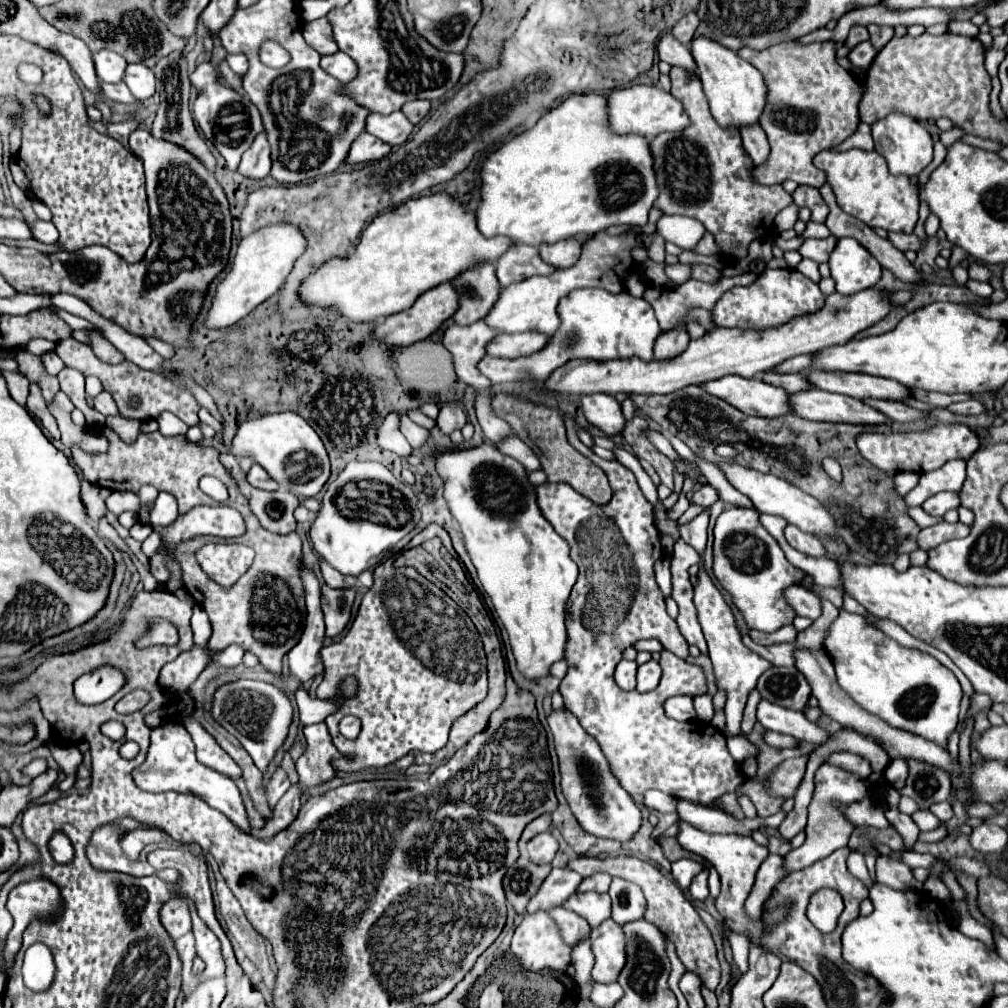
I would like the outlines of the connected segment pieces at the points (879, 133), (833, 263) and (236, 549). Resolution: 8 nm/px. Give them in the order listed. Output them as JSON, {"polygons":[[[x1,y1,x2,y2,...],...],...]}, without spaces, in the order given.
{"polygons":[[[900,111,886,115,882,121,876,121,872,125,872,137,874,137,874,151,878,151,886,159,888,169,894,175,916,177,932,161,932,137,928,129,910,115,904,115]],[[850,237,838,239,828,263,832,279,836,281,836,291,842,295,870,289,882,277,882,267,876,257]],[[208,543,204,545,198,553,196,559,200,567,210,575,220,585,234,585,246,569,252,565,254,551,246,545,214,545]]]}

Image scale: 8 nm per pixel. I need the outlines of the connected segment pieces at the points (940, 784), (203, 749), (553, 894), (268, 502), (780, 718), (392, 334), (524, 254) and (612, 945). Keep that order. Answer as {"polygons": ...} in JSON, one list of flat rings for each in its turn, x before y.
{"polygons":[[[914,759,908,761,908,765,910,773,906,779,906,789,900,789,900,795,914,799,920,809,930,809,930,805,950,797,950,781,946,773]],[[193,714,182,719,182,724,190,735,192,735,192,741,196,745,196,757,200,763,204,763,206,767,210,769,216,769,218,773,224,773,228,777,240,777,242,771,240,767,232,761,232,757,218,747,218,743,214,741,212,735,208,735,200,724,192,719]],[[552,869,546,881,542,883,540,891,530,899,528,911,540,911,540,909,550,909,552,905,564,903,572,893,576,893,578,885,582,883,582,875,570,871,570,869]],[[228,453,220,455,220,463,228,469,228,473,238,481,240,491,248,497,250,507,254,511,254,515,258,517,260,525,270,531,270,533,278,533,278,535,286,535,286,533,294,533,296,531,296,519,294,519,294,509,300,505,298,497,290,491,262,491,262,489,254,489,248,481,246,475,242,473,238,461,234,457,230,457]],[[762,699,758,703,756,719,758,719,758,723,764,729,776,731,776,733,784,733,784,735,792,735,800,743,812,741,812,743,822,745,822,743,826,743,830,739,830,733,826,733,816,723,806,721,806,717,804,717,802,711,782,709,782,707,766,701,766,699]],[[440,283,438,287,422,293,410,309,402,311,402,313,394,313,394,315,386,317,384,321,378,321,376,323,376,337,380,341,384,341,386,345,406,347,406,345,412,345,416,341,430,337,444,321,452,319,456,311,458,311,458,291,450,283]],[[514,245,508,253,504,253,496,261,496,277,500,281,500,287,508,287,510,283,524,281,534,275,550,275,554,267,546,265,540,259,540,253,532,245]],[[606,919,602,925,592,929,590,943,596,959,592,969,592,979,598,983,616,981,618,973,626,963,626,941,622,927,612,919]]]}

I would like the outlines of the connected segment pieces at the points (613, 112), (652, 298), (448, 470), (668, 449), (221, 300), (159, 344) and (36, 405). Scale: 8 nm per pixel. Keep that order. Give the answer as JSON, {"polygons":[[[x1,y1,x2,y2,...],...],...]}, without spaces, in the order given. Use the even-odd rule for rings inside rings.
{"polygons":[[[632,85,626,89,616,89,608,95,610,105,610,127,624,135,624,133,636,133,646,139,654,139,658,133,664,131,678,131,686,129,690,125,690,117,686,117,686,111,682,103,668,91,664,91,658,85]],[[744,273,740,277,728,277,728,279,724,277,718,285,706,285,694,279,690,279,684,285,678,285,676,289,646,285,644,299,656,311,660,329,664,333,664,331,674,329,674,325,678,325,680,321,684,321,690,309,694,307,712,309,724,291,732,289,734,285,750,285,750,281,754,279,756,279,754,273]],[[482,443,470,449,438,449,434,455,434,465,436,473,442,479,448,509,464,537,466,553,470,555,478,571,478,579,482,581,500,621,508,631,518,669,528,679,546,677,550,665,564,657,566,599,578,577,578,567,568,555,568,543,554,531,546,517,542,517,542,511,536,503,534,485,528,481,528,471,510,455,500,453,494,443],[486,507,522,507,522,511,518,511,512,517,504,517,492,513]],[[648,429,648,437,650,437,650,441,652,441,652,443,654,443,666,457,670,457,674,463,684,463,684,459,674,451,674,447,670,445,670,441,668,441,662,433]],[[276,223,262,227,248,237,244,237,238,245,234,263,226,269,226,279,216,285,216,297,212,309,206,319,208,329,230,327,250,311,254,311,268,297,278,293,278,289,286,283,286,277,294,269,296,259,306,251,306,237,302,229,294,223]],[[146,339,146,341,164,357,164,361,170,361,170,357,174,355,174,347,172,345,168,345,164,341,158,341,158,339]],[[32,383,32,385,30,385,30,395,28,395,26,409,42,423,42,427,44,427,54,439,60,439,60,429,58,429,58,425,56,425,56,419,50,415,48,407,46,407,46,401,44,401,44,397,42,397,42,391,40,391,40,385,38,385,38,383]]]}

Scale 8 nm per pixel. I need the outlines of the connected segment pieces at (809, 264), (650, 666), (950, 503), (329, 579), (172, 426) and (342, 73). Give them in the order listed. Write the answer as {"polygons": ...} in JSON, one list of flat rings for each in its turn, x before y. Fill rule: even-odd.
{"polygons":[[[802,259,800,261,800,265,796,267,800,273,804,273,808,279,812,279,814,283,818,283,820,281,820,273,818,273,818,263,814,263,814,261,810,261,810,259]],[[648,661,646,665,638,667,638,685,636,691,646,693,650,689,656,689,660,681,660,665,656,661]],[[938,493,922,503,922,509,926,509,926,513,932,517,944,517,948,509,956,509,956,507,960,507,958,493]],[[318,561,320,565,320,571,322,571,322,577,324,581,334,587,334,589,346,589,346,587,354,587,356,585,356,577,348,577,348,575,342,575,338,573,334,567,330,567,326,561]],[[160,415,158,417,158,425,160,425,160,433,164,437,172,437,172,435,186,435,188,425,184,425,184,421,180,421,174,415]],[[342,51,322,57,320,67,326,73,330,73,334,79,342,81,342,83,348,83,348,81,352,81,356,77,356,63]]]}

